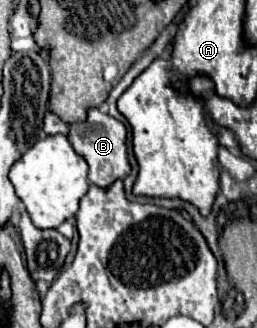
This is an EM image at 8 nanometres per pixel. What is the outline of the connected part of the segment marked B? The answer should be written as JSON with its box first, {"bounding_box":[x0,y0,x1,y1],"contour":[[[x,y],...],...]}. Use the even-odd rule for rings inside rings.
{"bounding_box":[69,112,129,188],"contour":[[[97,112],[95,122],[79,122],[69,126],[69,140],[77,154],[81,154],[89,164],[89,180],[99,188],[107,188],[115,178],[125,178],[129,174],[127,162],[127,130],[125,126],[109,114]]]}

